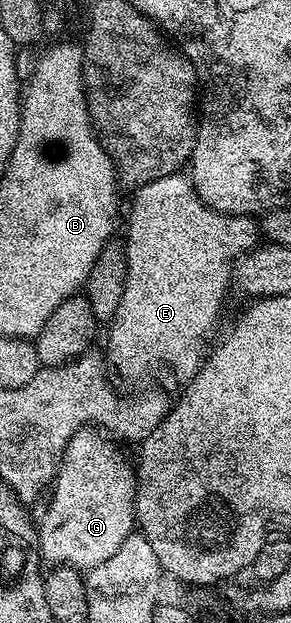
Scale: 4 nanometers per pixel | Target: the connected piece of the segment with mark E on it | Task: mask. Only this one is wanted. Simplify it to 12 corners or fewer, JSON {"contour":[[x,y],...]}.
{"contour":[[187,174],[135,188],[120,379],[200,371],[258,224]]}

